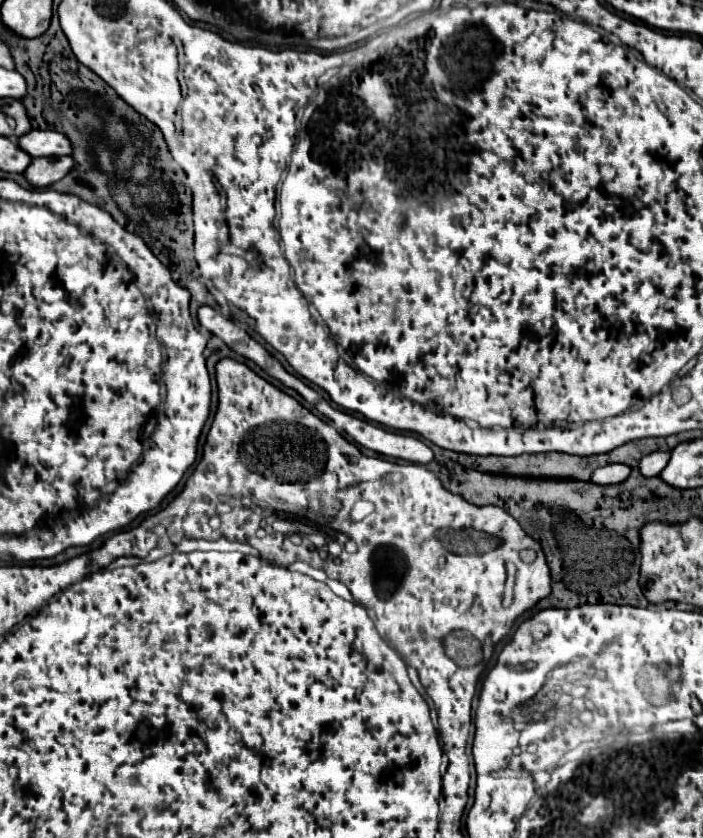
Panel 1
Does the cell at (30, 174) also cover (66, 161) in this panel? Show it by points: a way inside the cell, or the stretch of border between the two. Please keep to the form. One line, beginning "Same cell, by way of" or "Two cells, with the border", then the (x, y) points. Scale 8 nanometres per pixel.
Same cell, by way of (48, 171)

